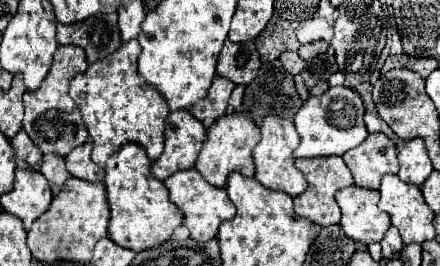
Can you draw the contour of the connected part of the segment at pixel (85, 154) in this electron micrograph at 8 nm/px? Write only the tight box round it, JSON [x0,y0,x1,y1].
[66,141,104,181]

